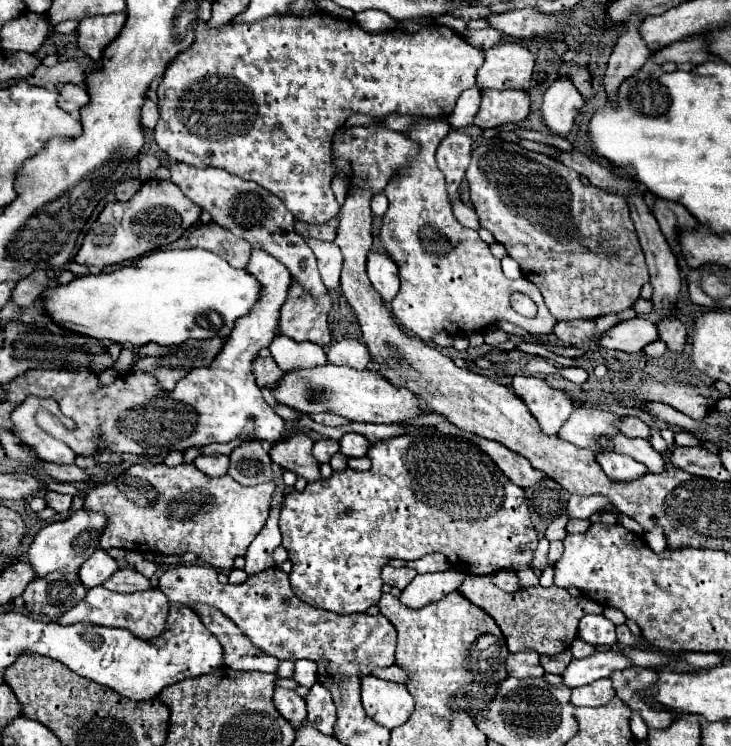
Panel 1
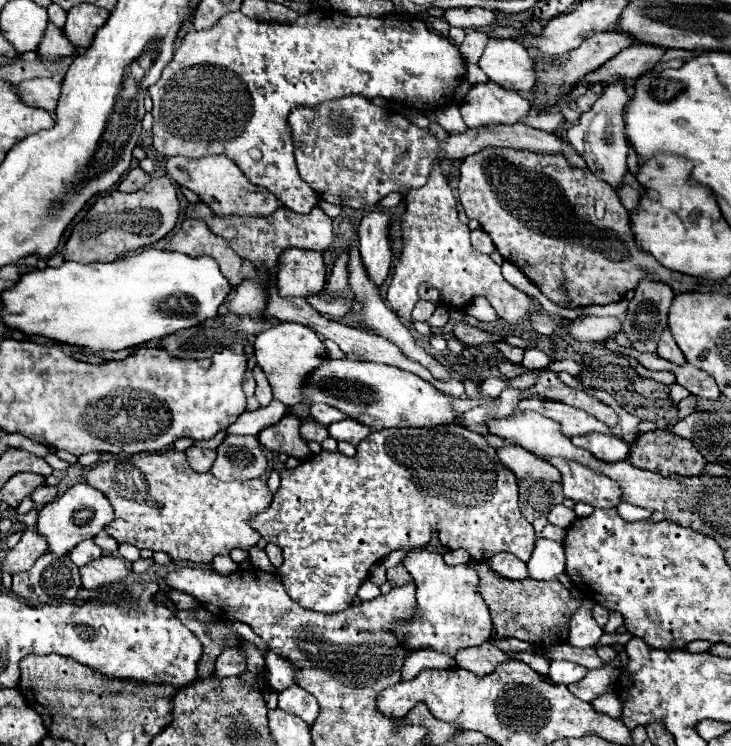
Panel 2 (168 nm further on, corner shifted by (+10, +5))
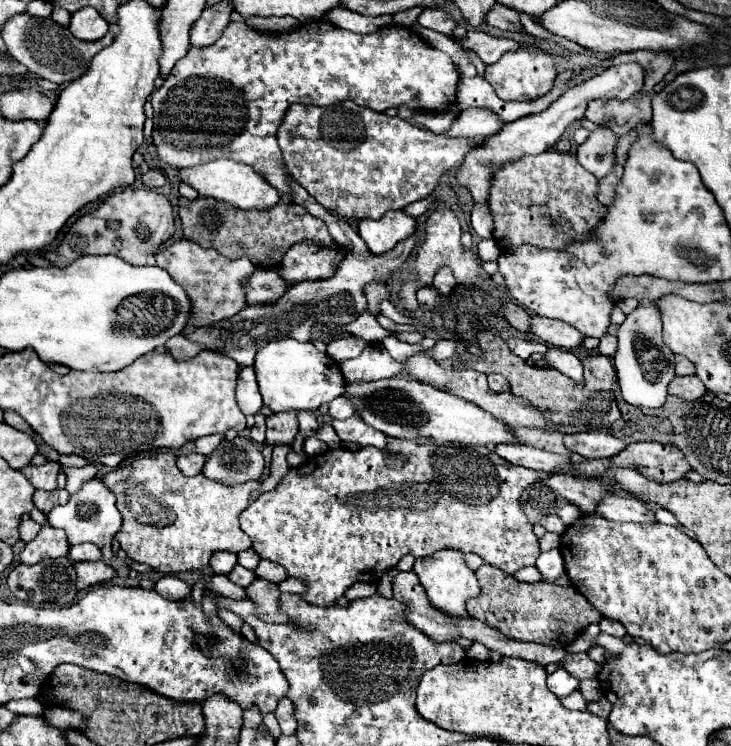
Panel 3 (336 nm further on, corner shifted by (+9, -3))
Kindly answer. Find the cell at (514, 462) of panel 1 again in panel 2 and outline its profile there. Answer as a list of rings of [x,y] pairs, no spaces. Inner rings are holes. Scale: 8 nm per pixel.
[[[506,444],[502,448],[496,448],[496,452],[498,452],[500,462],[506,468],[510,468],[516,478],[522,478],[522,480],[550,478],[554,482],[560,482],[560,472],[550,462],[536,458],[534,454],[522,450],[522,448],[516,448],[514,444]]]

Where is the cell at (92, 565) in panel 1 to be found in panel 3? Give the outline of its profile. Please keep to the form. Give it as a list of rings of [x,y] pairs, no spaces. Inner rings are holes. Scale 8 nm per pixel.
[[[85,542],[85,544],[79,544],[79,546],[71,546],[71,550],[69,550],[69,558],[71,558],[73,562],[101,560],[101,552],[99,552],[99,548],[97,548],[95,544]]]

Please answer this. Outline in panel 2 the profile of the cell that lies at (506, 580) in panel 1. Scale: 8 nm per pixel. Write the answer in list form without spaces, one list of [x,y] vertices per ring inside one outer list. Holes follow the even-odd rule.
[[[500,552],[500,554],[492,556],[488,560],[488,568],[492,572],[496,572],[498,576],[508,578],[508,580],[522,580],[522,578],[528,576],[526,564],[522,560],[518,560],[514,554],[508,554],[508,552]]]

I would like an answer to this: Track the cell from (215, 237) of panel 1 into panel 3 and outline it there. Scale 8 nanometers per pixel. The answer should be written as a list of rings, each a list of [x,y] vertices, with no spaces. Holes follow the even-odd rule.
[[[179,240],[173,246],[159,250],[155,256],[155,262],[159,268],[167,270],[175,282],[187,292],[191,300],[191,320],[189,326],[201,328],[215,324],[219,320],[225,320],[229,316],[235,316],[243,306],[247,306],[245,290],[241,282],[253,274],[255,264],[247,258],[229,260],[223,254],[219,254],[213,248],[201,248],[197,242],[191,240]]]

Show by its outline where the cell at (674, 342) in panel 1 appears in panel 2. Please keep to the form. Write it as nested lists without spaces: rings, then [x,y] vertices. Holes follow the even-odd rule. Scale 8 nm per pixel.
[[[664,328],[662,336],[660,336],[660,340],[658,340],[658,356],[664,358],[664,360],[670,360],[670,362],[674,362],[674,364],[680,364],[680,366],[686,364],[684,354],[680,352],[678,344],[674,342],[670,328]]]

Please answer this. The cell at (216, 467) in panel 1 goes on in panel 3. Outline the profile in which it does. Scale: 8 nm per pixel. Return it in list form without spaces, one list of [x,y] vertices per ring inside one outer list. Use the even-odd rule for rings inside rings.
[[[189,454],[189,456],[177,456],[177,466],[185,476],[197,476],[201,474],[205,464],[203,454]]]

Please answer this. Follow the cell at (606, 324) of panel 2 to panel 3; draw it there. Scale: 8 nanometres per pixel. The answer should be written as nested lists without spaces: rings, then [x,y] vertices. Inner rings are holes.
[[[531,314],[531,334],[549,346],[557,346],[565,350],[581,346],[583,340],[583,334],[577,332],[573,326],[537,314]]]

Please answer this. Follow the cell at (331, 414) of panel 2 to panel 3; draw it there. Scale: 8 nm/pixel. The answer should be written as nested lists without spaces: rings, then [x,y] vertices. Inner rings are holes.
[[[339,396],[335,398],[331,404],[329,404],[329,416],[331,418],[339,418],[339,420],[345,420],[353,414],[355,410],[351,408],[351,402],[347,400],[347,396]]]

